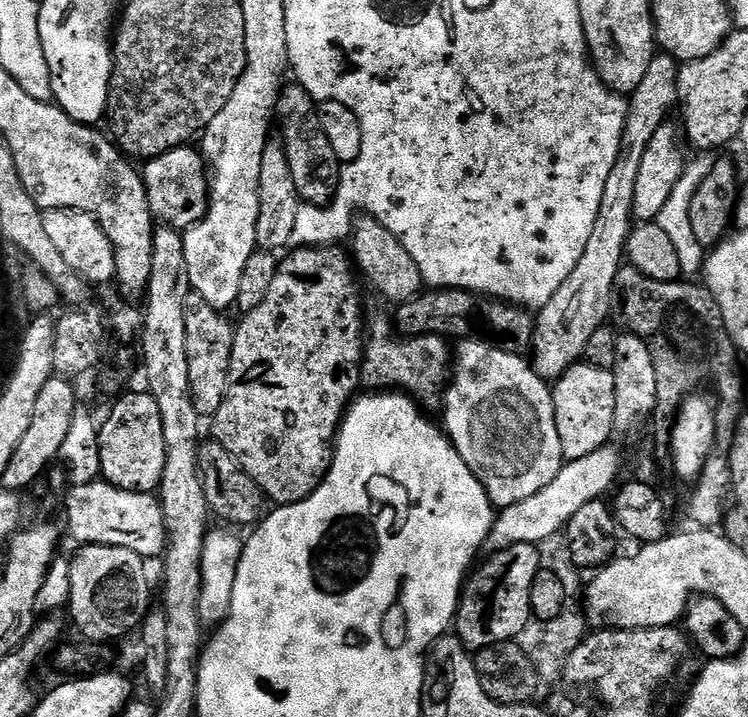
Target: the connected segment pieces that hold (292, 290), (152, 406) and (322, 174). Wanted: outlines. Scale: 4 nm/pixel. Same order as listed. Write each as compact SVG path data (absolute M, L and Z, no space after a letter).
M321 246L318 248L297 248L291 254L293 256L288 256L285 260L281 259L279 261L276 273L274 274L274 282L270 285L270 291L266 293L266 299L262 301L262 306L258 306L258 310L247 313L243 317L244 321L241 324L237 323L235 325L236 337L232 343L232 361L230 362L230 374L228 375L228 396L222 402L222 406L218 410L218 414L214 417L214 424L216 424L216 432L214 432L214 439L219 442L222 447L230 453L234 459L240 463L240 468L243 472L248 475L249 478L259 486L261 492L264 493L265 497L273 505L283 506L285 504L297 504L305 500L307 496L321 482L323 482L324 477L328 475L328 467L332 465L332 453L334 451L334 441L337 432L340 431L340 421L344 419L345 412L348 411L354 397L357 395L356 387L362 384L362 361L364 358L364 345L365 345L365 335L366 335L366 313L360 309L360 296L356 293L356 276L352 273L352 268L354 270L353 261L350 259L349 253L347 251L339 252L341 249L336 246Z
M147 390L128 392L108 412L99 425L100 476L127 492L155 493L166 466L166 438L162 438L162 413Z
M295 82L281 88L275 115L278 117L278 124L288 131L286 147L290 174L294 178L294 186L298 190L301 201L319 208L327 208L336 198L342 165L338 154L334 154L330 141L326 139L326 134L322 134L319 130L311 92L307 92Z

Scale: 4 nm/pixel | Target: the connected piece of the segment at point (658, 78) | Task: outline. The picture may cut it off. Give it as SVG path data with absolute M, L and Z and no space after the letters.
M657 54L650 62L650 70L646 70L646 78L642 78L642 86L638 86L628 100L628 118L620 157L618 162L614 162L614 170L610 170L610 178L606 180L602 206L598 210L594 230L590 233L590 242L586 242L586 250L582 258L578 258L574 274L566 278L558 294L554 294L554 298L550 298L550 302L546 302L546 306L534 316L536 329L530 363L541 380L555 382L564 376L566 370L583 357L594 330L609 323L614 278L625 263L628 235L634 227L634 186L638 183L638 170L642 167L642 154L646 154L646 146L650 138L654 138L658 126L669 119L668 111L677 107L680 70L681 65L673 56Z

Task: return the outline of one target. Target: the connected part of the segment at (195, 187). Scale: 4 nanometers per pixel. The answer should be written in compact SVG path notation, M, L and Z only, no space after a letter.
M195 147L175 148L166 154L154 157L143 165L142 175L148 205L153 217L161 225L177 230L187 230L208 213L210 176L206 171L203 155Z

